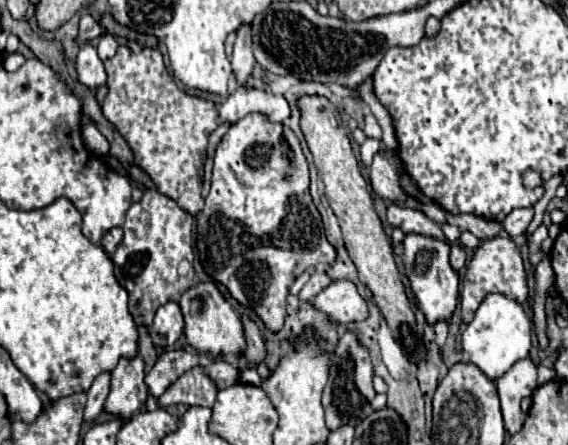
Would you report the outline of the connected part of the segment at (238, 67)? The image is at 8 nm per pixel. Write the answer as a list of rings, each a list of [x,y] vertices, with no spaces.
[[[243,24],[237,30],[235,50],[231,54],[231,68],[233,68],[233,74],[239,84],[243,84],[243,86],[249,84],[253,66],[255,66],[255,58],[253,58],[253,48],[251,48],[251,26]]]

